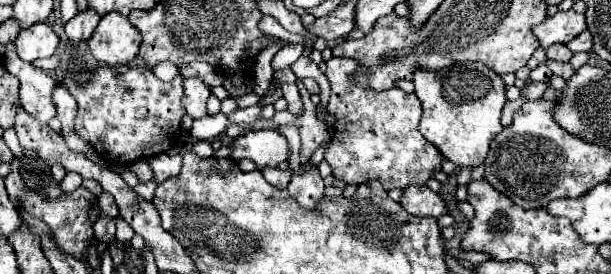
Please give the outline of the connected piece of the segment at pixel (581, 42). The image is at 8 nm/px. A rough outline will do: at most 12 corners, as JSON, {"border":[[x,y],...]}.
{"border":[[590,31],[580,33],[568,43],[576,51],[592,51]]}

